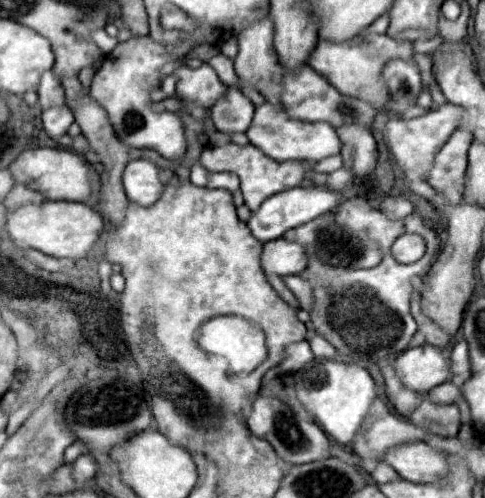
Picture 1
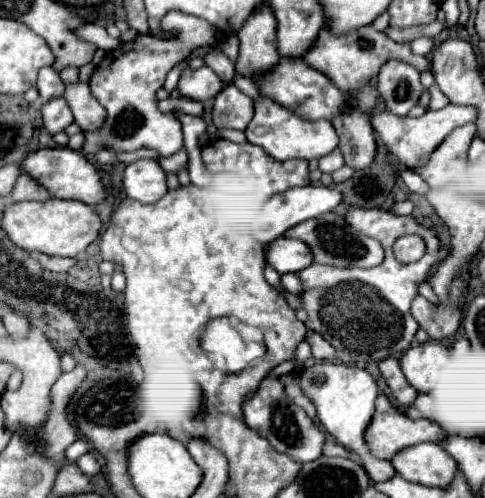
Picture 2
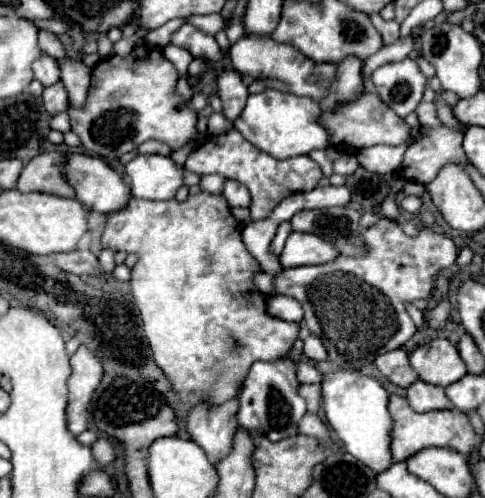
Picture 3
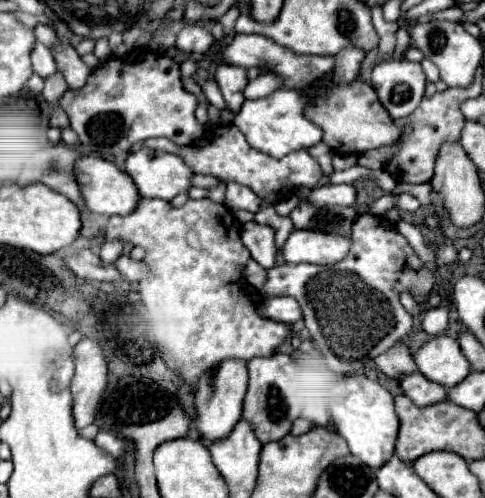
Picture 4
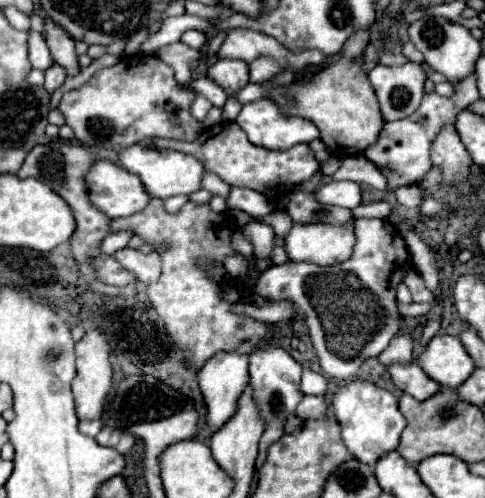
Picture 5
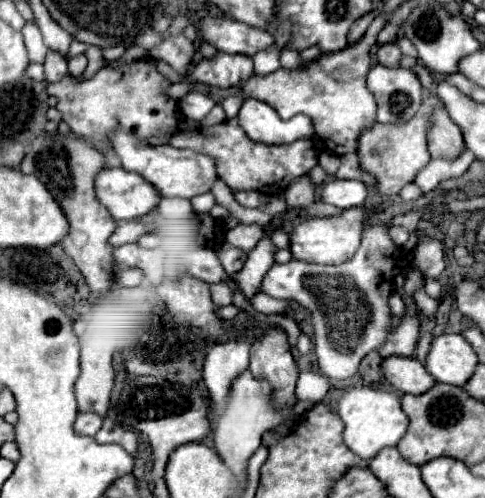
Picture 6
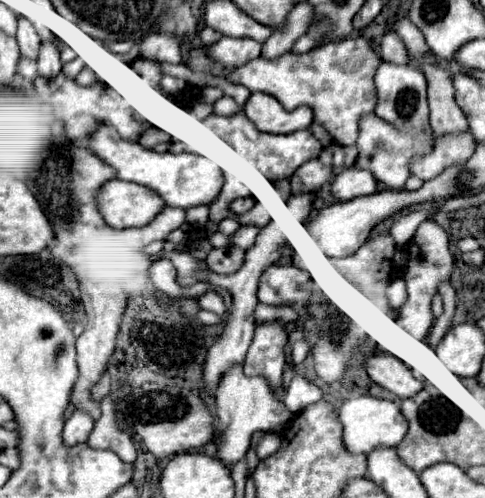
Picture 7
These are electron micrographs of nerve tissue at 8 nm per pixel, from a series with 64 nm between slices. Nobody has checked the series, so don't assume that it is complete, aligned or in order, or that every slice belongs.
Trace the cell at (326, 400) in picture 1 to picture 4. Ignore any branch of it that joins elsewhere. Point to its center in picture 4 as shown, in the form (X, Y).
(361, 409)

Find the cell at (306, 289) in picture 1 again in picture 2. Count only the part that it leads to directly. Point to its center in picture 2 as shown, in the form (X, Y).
(292, 283)

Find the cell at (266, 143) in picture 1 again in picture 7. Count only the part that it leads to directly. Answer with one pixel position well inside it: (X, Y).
(266, 112)

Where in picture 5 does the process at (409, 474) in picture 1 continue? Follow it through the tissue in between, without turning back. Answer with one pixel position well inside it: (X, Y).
(446, 476)

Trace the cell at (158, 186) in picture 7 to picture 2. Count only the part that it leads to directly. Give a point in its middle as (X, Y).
(144, 181)

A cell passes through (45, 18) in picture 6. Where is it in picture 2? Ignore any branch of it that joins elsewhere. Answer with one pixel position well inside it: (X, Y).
(90, 115)

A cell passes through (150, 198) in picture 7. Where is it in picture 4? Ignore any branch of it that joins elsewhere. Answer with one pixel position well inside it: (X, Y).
(106, 191)

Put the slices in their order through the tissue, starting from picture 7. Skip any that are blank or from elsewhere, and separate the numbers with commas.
7, 6, 5, 4, 3, 2, 1

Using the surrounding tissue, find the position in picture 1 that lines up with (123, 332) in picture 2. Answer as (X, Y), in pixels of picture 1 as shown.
(123, 332)

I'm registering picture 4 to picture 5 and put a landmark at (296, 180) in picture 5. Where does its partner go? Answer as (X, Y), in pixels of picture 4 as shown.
(296, 180)

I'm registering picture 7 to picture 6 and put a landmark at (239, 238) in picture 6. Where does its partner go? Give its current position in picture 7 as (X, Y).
(234, 244)

